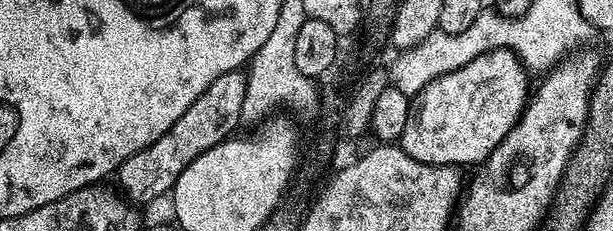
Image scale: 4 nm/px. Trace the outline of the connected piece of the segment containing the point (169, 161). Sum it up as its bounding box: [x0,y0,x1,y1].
[116,71,245,207]

